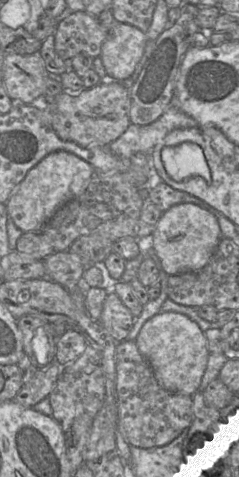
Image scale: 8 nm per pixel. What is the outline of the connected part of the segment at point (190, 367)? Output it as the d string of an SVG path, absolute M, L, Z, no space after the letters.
M160 312L144 324L135 342L166 391L186 397L199 391L210 352L207 337L194 320L179 313Z

